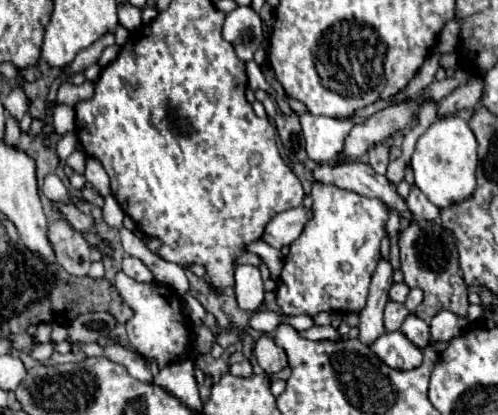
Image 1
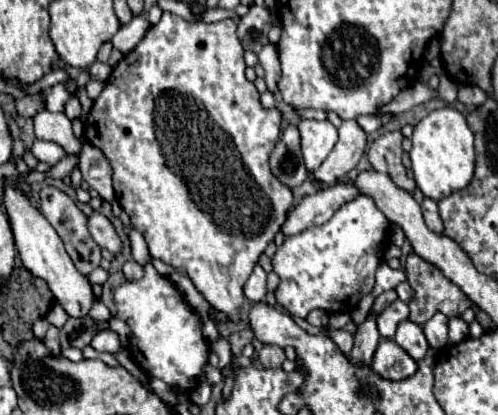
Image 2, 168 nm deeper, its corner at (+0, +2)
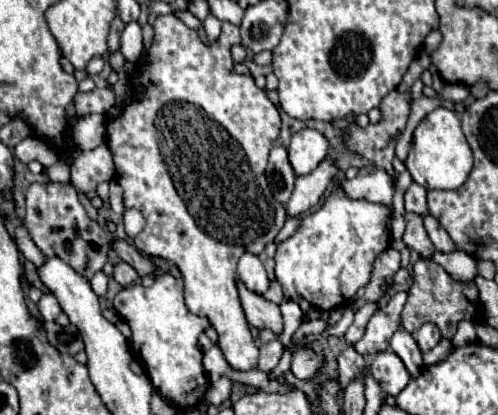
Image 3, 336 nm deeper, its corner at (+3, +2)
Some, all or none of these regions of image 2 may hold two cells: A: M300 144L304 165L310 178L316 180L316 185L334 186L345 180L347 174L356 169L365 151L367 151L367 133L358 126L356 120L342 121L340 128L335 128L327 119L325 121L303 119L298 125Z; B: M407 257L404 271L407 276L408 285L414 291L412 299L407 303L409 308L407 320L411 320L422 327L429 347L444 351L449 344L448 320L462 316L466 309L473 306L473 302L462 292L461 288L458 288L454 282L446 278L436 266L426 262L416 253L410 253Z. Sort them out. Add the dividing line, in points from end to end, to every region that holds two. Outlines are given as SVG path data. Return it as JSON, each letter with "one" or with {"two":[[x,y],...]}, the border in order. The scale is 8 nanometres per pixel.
{"A":{"two":[[337,129],[337,139],[333,147],[321,163],[309,173]]},"B":{"two":[[448,319],[441,312],[436,311],[421,326]]}}

